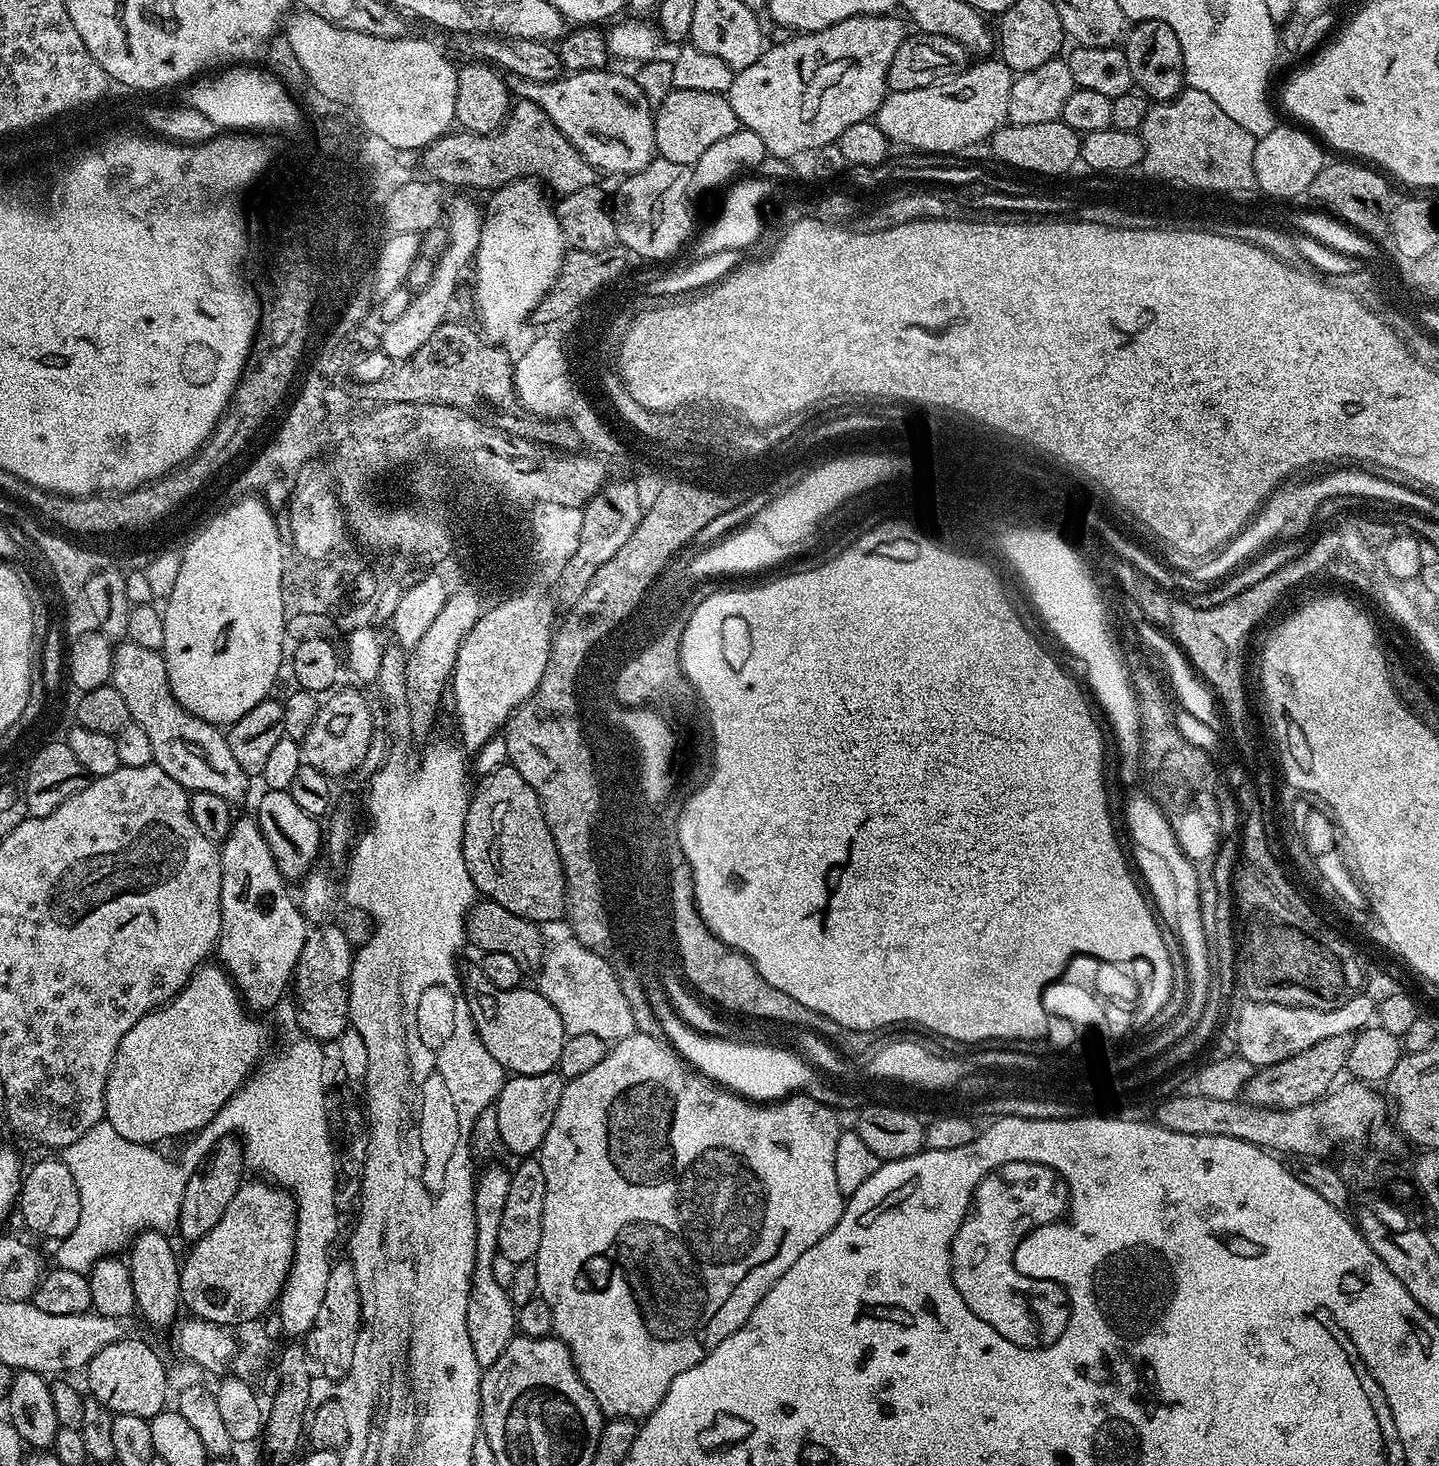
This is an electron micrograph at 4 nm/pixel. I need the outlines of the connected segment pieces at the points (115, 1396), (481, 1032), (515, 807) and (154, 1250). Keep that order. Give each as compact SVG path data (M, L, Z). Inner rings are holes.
M125 1338L98 1350L86 1369L91 1399L106 1406L108 1411L122 1414L138 1414L138 1418L152 1417L165 1411L168 1400L168 1372L160 1356L144 1340Z
M483 967L472 968L462 980L464 997L468 999L472 1021L476 1023L476 1033L480 1036L482 1046L494 1057L509 1073L517 1076L542 1075L553 1071L559 1065L562 1046L566 1033L562 1022L562 1015L554 1008L550 1001L535 987L498 989L488 980Z
M509 763L498 770L490 770L490 774L479 777L475 782L477 784L471 789L464 819L462 858L477 893L498 902L498 906L506 906L510 914L518 914L537 926L545 926L559 916L561 919L566 912L568 887L564 885L564 867L558 846L544 817L538 794L530 782L526 782L526 778L522 778L522 774L518 774L518 770Z
M145 1230L132 1241L130 1253L130 1267L132 1270L132 1281L134 1282L134 1298L139 1315L144 1315L144 1320L148 1324L153 1324L156 1328L171 1329L177 1323L178 1315L176 1311L181 1311L182 1301L180 1298L180 1265L181 1261L176 1260L176 1252L172 1249L172 1244L167 1240L165 1233L160 1230Z

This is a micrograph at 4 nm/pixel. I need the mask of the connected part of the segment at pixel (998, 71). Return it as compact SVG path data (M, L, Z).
M984 58L981 64L965 67L964 71L939 84L931 84L922 90L889 91L880 108L876 111L874 123L880 127L882 134L893 144L909 144L920 152L960 152L971 144L987 141L1005 127L1010 106L1010 90L1014 73L999 58Z

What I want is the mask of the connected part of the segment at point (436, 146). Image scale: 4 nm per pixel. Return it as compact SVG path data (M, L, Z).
M517 99L502 127L490 136L452 130L423 149L424 168L433 181L452 188L488 188L495 190L513 180L531 178L545 189L553 188L557 197L574 194L574 190L597 187L598 169L571 144L532 100Z

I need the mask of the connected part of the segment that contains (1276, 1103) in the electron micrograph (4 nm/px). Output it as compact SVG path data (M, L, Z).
M1334 1034L1334 1038L1314 1042L1310 1050L1302 1050L1282 1062L1253 1071L1246 1089L1247 1103L1258 1108L1297 1108L1319 1100L1337 1083L1336 1075L1347 1069L1352 1038L1353 1034Z

